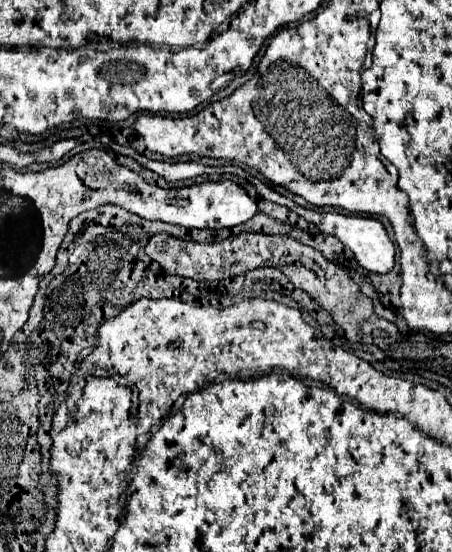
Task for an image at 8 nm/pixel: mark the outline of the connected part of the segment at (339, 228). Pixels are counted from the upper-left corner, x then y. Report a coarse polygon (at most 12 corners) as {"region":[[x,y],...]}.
{"region":[[256,180],[260,198],[282,204],[336,236],[370,272],[390,272],[394,248],[376,218],[306,210]]}

